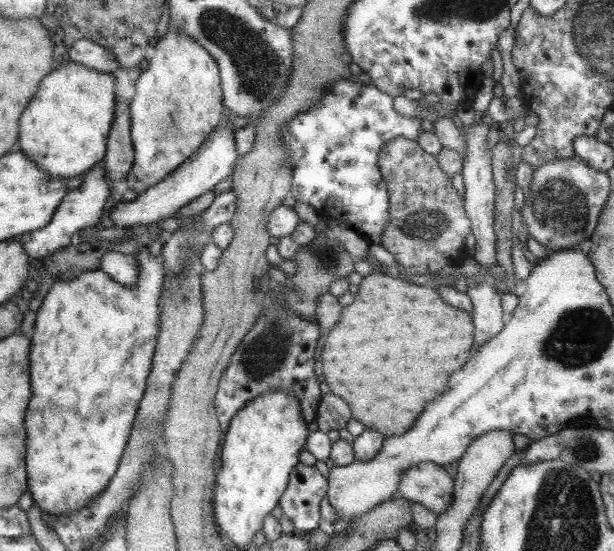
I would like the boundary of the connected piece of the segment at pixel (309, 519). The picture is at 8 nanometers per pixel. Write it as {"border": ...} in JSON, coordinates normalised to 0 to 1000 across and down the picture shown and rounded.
{"border":[[[480,842],[474,853],[467,886],[454,904],[459,933],[476,947],[480,966],[492,964],[495,969],[515,960],[518,955],[518,911],[528,897],[533,897],[531,868],[515,853],[515,848],[511,844]]]}

